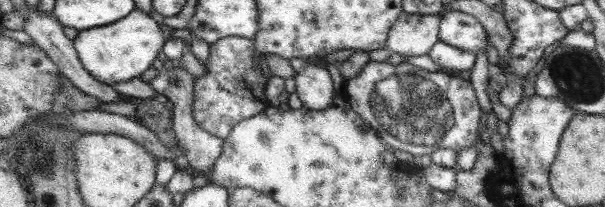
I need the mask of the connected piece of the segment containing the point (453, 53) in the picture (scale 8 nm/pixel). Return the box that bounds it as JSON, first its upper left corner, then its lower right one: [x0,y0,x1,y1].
[428,41,476,75]

